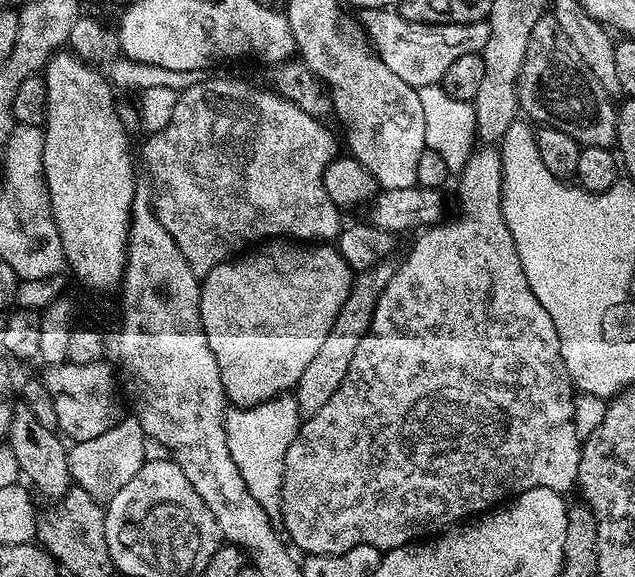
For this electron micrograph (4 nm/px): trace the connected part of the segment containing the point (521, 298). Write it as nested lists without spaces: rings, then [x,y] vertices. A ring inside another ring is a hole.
[[[490,146],[483,150],[475,149],[465,166],[461,167],[460,174],[458,222],[443,220],[417,235],[419,238],[415,240],[414,247],[407,252],[402,263],[397,263],[392,280],[388,280],[380,292],[380,300],[376,300],[376,310],[372,312],[370,331],[356,347],[352,364],[348,364],[348,373],[344,375],[340,388],[336,388],[320,412],[299,425],[298,434],[284,456],[280,517],[286,525],[285,537],[295,547],[298,545],[303,555],[343,554],[360,544],[368,544],[383,552],[395,550],[397,546],[408,546],[461,524],[532,488],[552,488],[561,495],[565,495],[566,490],[575,489],[582,455],[580,434],[578,438],[578,426],[574,423],[576,387],[560,352],[556,326],[540,300],[536,300],[524,276],[524,268],[516,252],[516,240],[512,240],[512,232],[508,232],[508,224],[504,220],[501,153]]]

